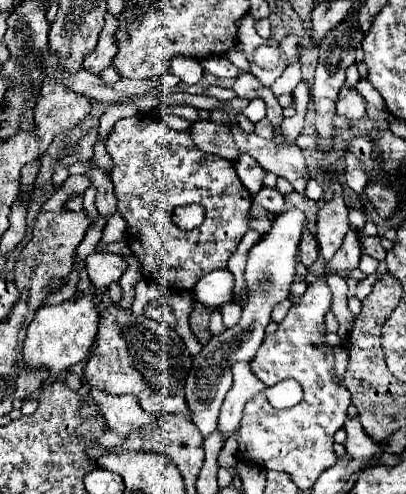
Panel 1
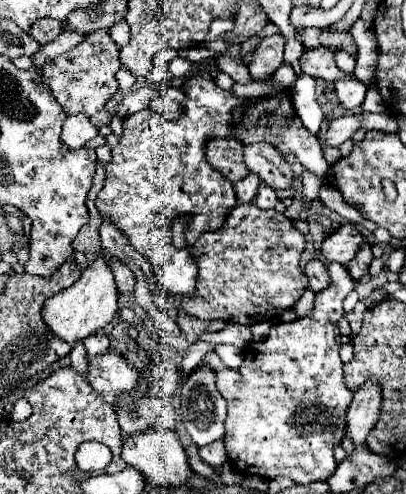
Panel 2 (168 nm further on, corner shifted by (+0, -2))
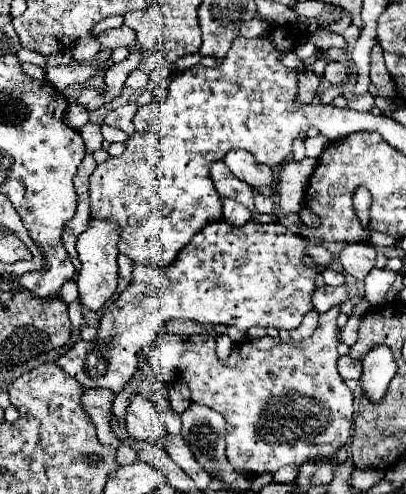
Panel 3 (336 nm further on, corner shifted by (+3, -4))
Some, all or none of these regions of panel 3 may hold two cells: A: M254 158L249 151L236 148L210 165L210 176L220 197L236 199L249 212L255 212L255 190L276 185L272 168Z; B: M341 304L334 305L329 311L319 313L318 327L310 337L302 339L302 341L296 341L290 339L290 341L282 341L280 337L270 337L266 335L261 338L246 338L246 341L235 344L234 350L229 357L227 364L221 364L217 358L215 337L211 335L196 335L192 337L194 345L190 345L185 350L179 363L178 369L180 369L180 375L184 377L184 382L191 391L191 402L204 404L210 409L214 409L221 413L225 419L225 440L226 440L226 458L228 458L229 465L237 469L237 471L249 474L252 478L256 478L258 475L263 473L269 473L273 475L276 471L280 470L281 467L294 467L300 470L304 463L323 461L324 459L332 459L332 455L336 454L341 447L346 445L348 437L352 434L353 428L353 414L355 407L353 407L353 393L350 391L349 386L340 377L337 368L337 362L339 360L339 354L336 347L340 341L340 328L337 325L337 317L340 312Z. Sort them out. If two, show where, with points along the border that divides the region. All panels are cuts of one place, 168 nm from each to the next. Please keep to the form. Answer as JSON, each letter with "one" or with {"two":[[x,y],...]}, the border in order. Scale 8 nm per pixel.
{"A":{"two":[[223,159],[225,165],[236,176],[255,189]]},"B":"one"}

